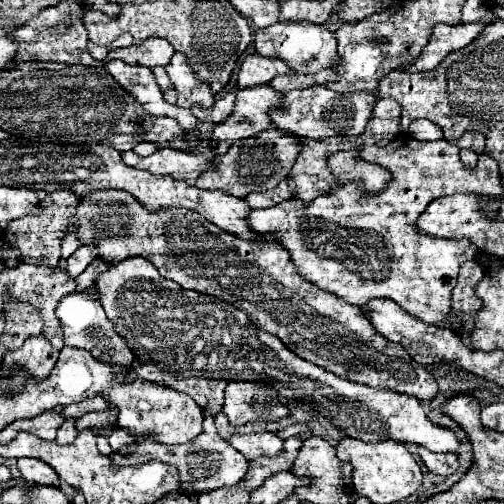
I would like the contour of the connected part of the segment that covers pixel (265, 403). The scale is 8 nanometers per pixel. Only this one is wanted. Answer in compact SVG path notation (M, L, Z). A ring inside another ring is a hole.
M229 382L225 388L223 412L233 426L273 422L289 416L289 410L279 402L275 388L263 382Z

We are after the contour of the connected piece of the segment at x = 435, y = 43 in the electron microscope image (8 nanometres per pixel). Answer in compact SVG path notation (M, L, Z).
M471 22L471 24L459 24L459 26L437 24L423 54L405 70L409 70L409 72L433 70L435 66L439 66L439 62L443 62L443 58L447 54L457 52L457 50L465 48L469 42L473 42L485 26L487 26L485 22Z

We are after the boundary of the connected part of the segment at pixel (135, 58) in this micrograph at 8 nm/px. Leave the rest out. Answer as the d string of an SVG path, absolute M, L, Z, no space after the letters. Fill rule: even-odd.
M151 38L151 40L145 40L143 44L137 44L137 46L133 44L129 48L111 50L109 58L117 58L117 60L123 60L133 66L139 64L139 66L155 68L155 66L167 66L173 54L175 54L175 50L167 40Z

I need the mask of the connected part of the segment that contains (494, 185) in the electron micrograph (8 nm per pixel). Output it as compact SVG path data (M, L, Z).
M399 136L387 146L366 144L357 156L391 172L391 180L383 192L377 192L375 196L363 196L363 188L359 188L355 182L349 182L311 202L291 198L273 208L253 210L249 214L249 226L261 234L275 232L275 236L281 240L281 246L289 250L289 256L299 274L311 280L317 288L325 288L357 306L365 306L373 298L389 298L395 300L407 314L423 322L447 326L445 316L451 312L451 290L457 284L459 268L465 260L475 258L479 248L475 248L469 240L423 236L417 232L415 220L425 212L431 200L451 194L477 194L487 198L487 202L479 208L483 208L487 218L495 218L495 208L499 208L499 200L503 198L503 182L497 162L491 156L481 154L479 166L475 170L467 170L459 160L457 144L447 140L421 142L411 136Z

